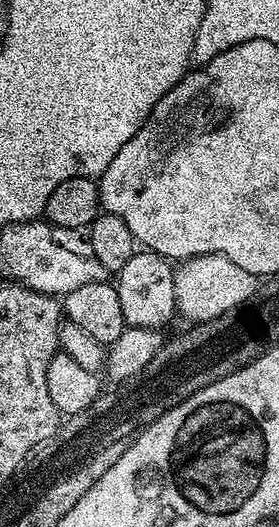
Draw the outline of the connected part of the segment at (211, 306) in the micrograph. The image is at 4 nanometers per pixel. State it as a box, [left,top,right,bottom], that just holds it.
[173,254,259,324]

